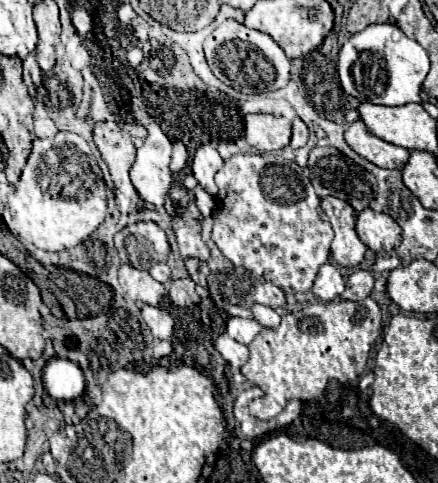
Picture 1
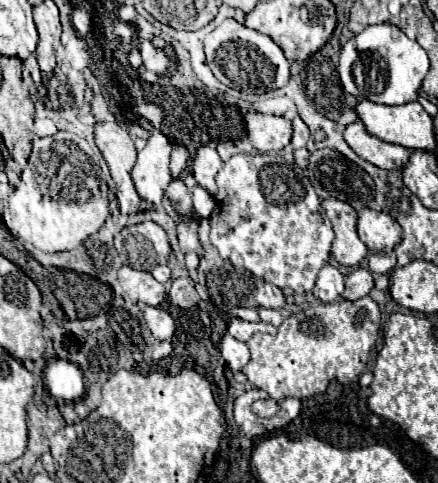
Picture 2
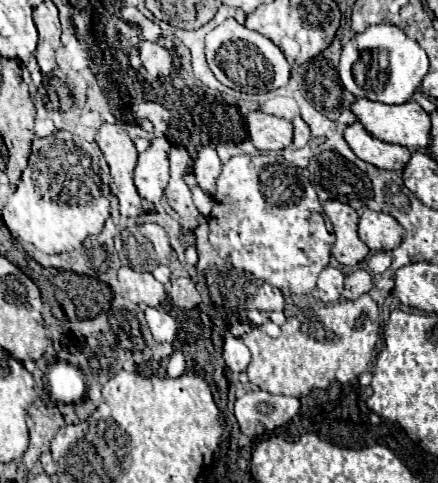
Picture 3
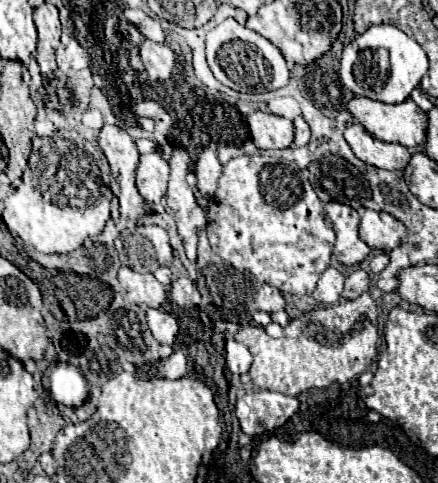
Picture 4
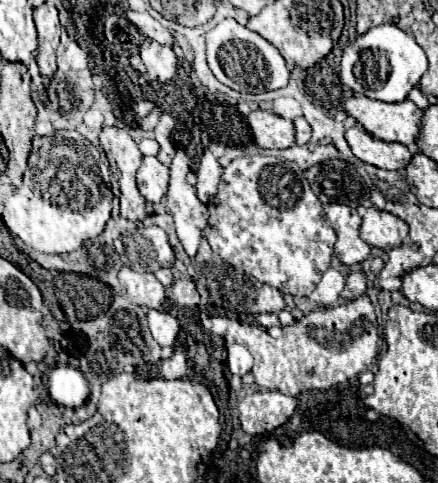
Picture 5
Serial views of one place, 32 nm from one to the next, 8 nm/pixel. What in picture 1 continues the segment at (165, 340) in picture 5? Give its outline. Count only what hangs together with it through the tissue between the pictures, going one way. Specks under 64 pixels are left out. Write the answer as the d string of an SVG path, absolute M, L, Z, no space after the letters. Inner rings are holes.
M144 306L142 308L142 318L148 324L148 328L152 330L154 338L168 340L172 336L174 320L172 320L172 316L166 310L162 310L158 306Z

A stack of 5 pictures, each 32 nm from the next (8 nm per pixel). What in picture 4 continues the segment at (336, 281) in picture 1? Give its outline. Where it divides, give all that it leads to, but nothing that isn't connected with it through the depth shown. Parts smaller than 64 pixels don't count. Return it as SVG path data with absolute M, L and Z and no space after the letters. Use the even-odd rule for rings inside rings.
M328 268L322 276L320 282L316 286L316 290L312 292L312 298L320 304L336 304L340 294L344 288L344 276L336 270L336 268Z

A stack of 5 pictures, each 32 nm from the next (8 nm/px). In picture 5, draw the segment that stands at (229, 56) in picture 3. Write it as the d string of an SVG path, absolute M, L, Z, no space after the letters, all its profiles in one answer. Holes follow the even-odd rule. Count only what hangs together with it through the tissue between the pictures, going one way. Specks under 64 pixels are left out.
M234 18L222 20L214 26L206 36L206 52L208 52L208 66L212 74L232 90L244 94L260 94L268 90L278 90L288 84L288 68L282 54L260 34L240 26Z

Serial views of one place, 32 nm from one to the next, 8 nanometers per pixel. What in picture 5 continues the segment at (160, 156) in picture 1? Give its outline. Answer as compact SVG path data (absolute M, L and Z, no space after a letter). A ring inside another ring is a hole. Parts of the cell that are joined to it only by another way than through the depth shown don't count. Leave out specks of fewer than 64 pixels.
M144 156L144 162L138 170L138 190L140 194L152 202L158 204L168 190L170 170L154 156Z

